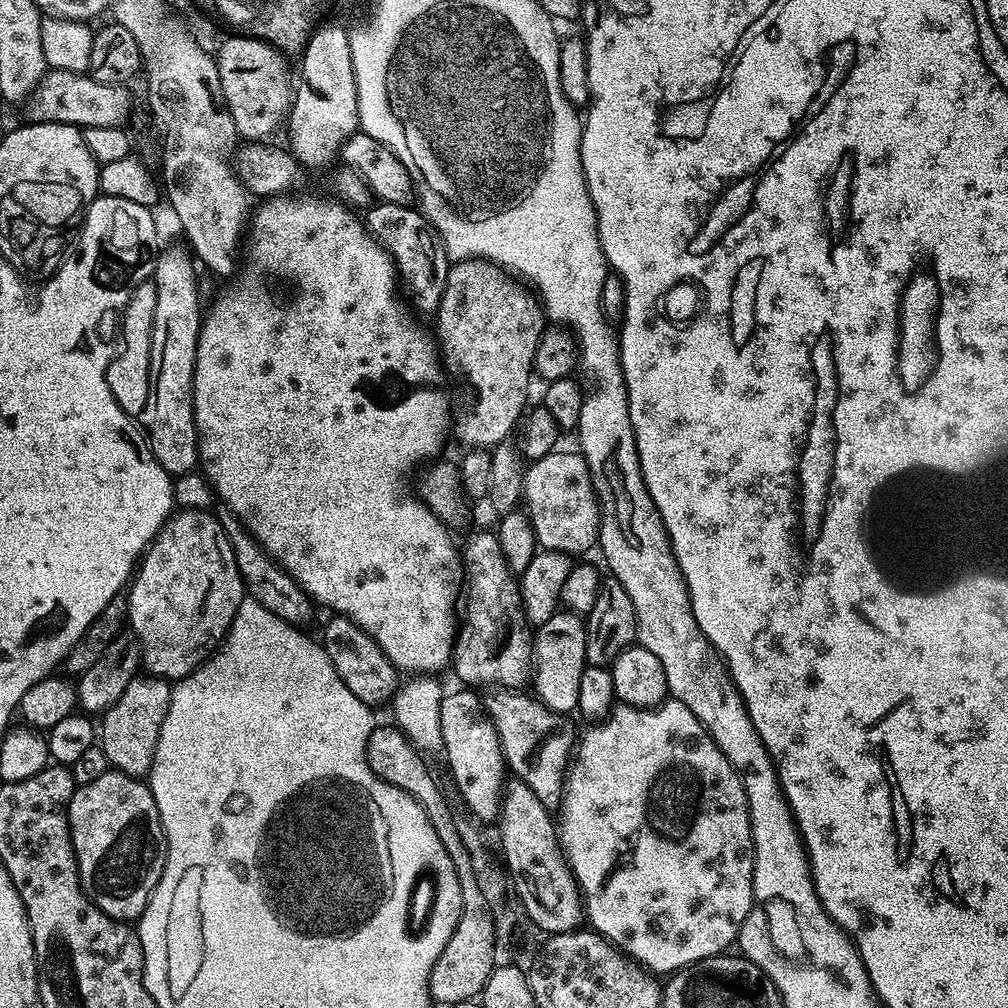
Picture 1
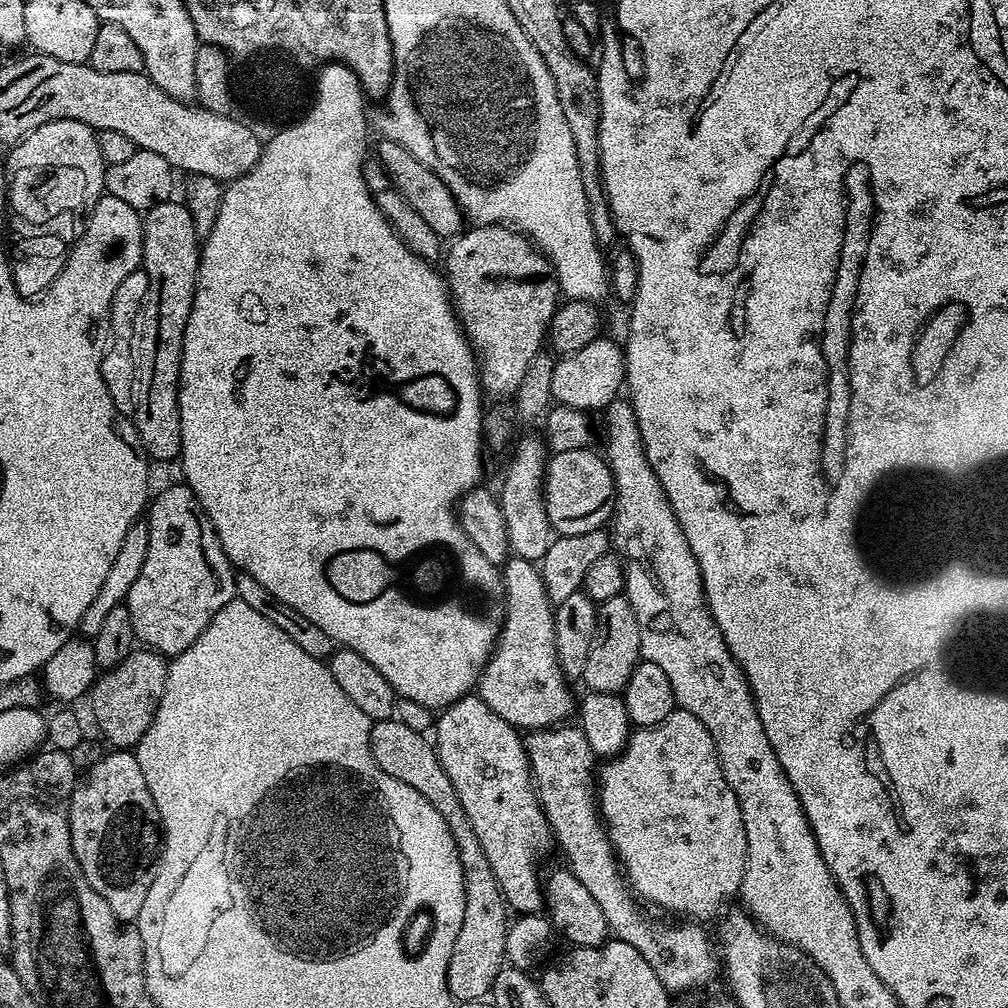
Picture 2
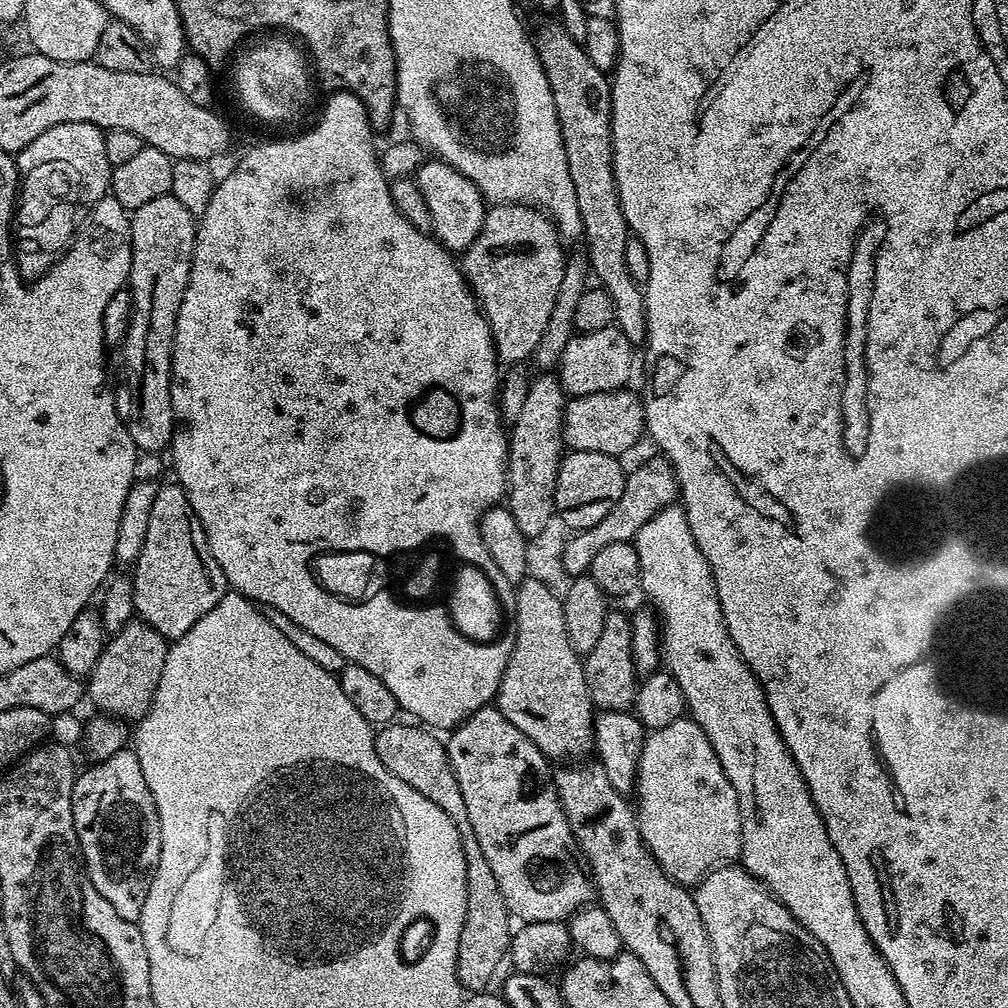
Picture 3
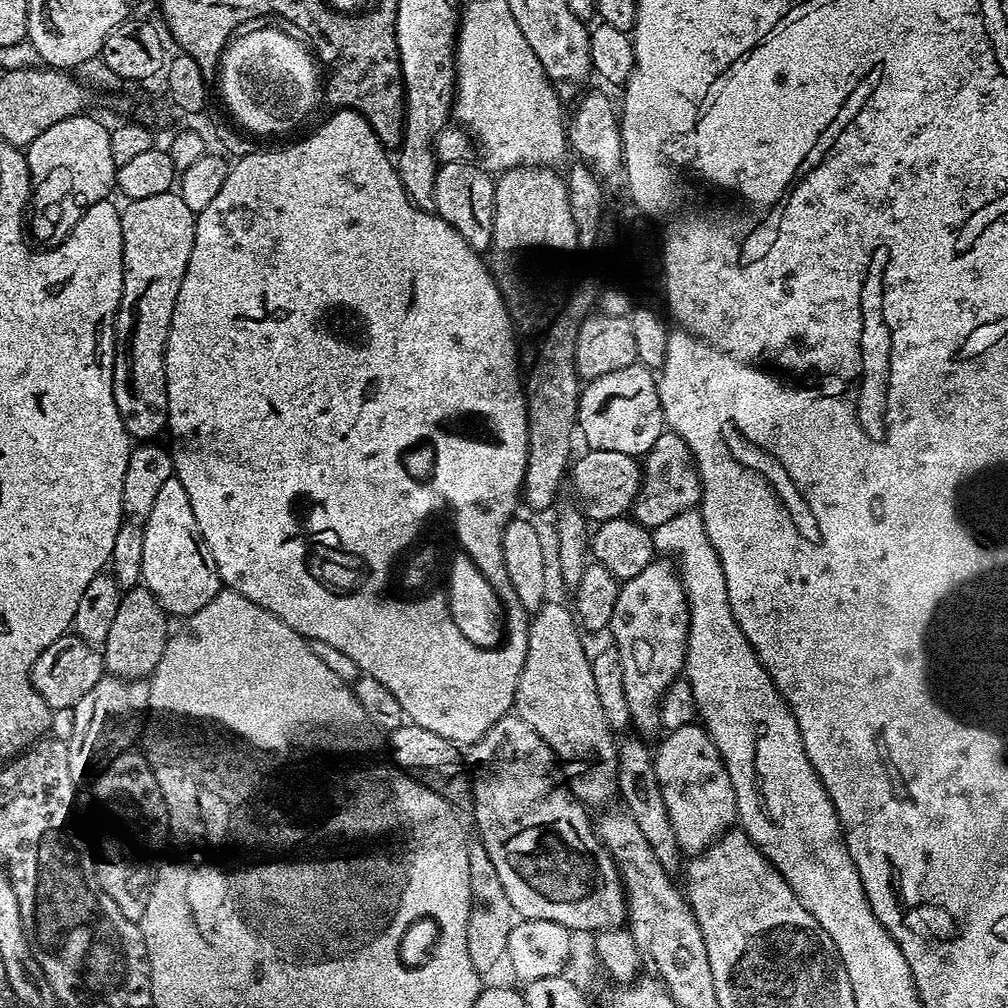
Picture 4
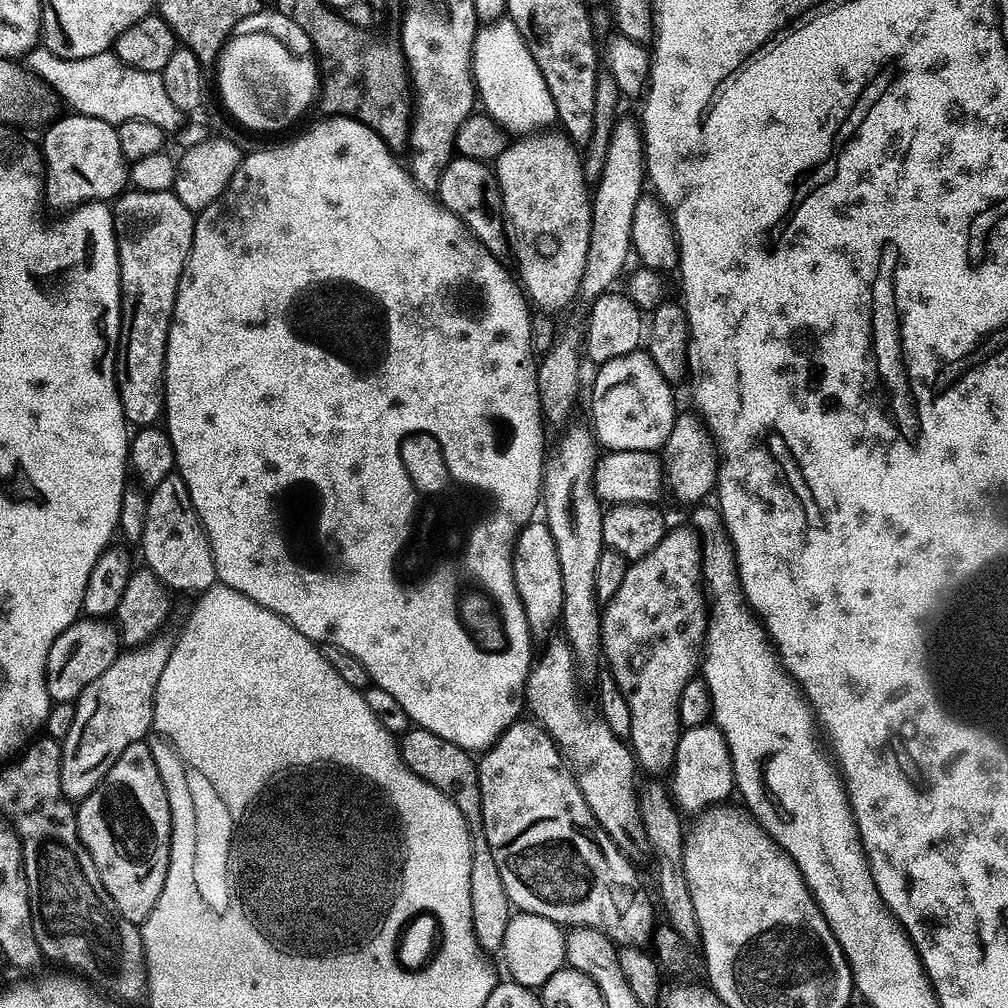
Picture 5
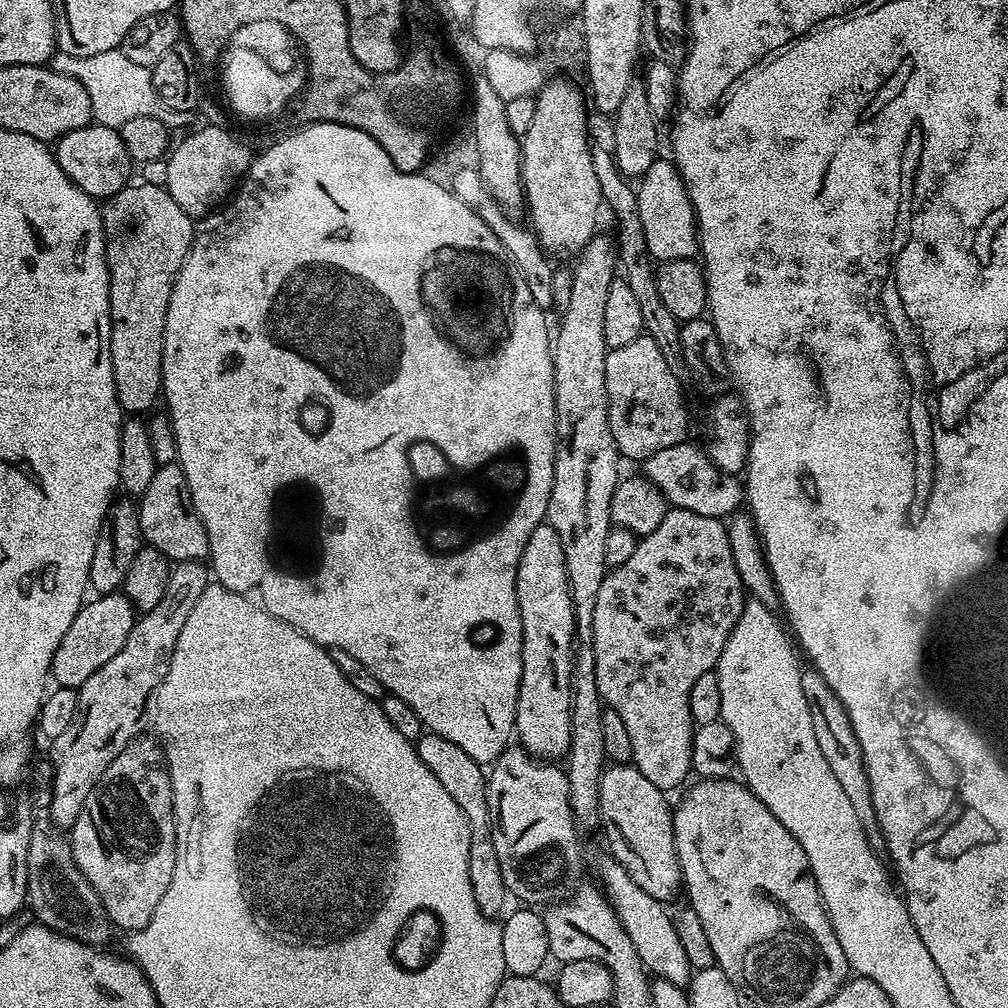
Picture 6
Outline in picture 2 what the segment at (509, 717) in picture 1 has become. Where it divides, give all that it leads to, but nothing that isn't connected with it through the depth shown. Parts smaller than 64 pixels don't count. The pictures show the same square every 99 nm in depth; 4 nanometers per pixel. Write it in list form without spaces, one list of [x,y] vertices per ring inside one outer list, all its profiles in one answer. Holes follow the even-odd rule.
[[[568,727],[532,730],[524,740],[536,797],[548,819],[555,847],[564,851],[568,871],[590,890],[594,902],[598,902],[602,914],[606,914],[609,933],[634,946],[634,950],[650,962],[650,970],[658,974],[658,982],[662,982],[669,993],[683,994],[703,989],[708,986],[704,984],[711,982],[716,968],[718,972],[718,960],[712,957],[712,944],[707,934],[696,922],[659,924],[639,908],[641,905],[626,883],[598,811],[598,757],[590,750],[590,742],[586,742],[586,734],[581,728]]]

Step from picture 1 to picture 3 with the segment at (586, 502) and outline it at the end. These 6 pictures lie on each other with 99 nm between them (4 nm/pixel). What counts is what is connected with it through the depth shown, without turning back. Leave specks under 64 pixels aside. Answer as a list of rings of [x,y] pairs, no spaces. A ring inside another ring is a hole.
[[[569,451],[561,459],[560,469],[558,470],[558,482],[556,483],[556,506],[554,512],[555,515],[562,518],[562,521],[570,530],[589,528],[598,522],[602,522],[602,518],[606,518],[610,506],[614,506],[614,502],[618,502],[618,498],[622,498],[626,468],[623,468],[620,463],[621,461],[617,457],[607,456],[601,452]]]

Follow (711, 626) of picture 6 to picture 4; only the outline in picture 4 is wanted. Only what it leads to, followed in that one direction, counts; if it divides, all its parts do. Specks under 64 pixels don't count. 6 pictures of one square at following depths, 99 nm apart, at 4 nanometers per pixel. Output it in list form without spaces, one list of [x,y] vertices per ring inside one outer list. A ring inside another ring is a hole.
[[[654,558],[646,570],[621,583],[611,632],[611,643],[622,658],[622,686],[626,686],[631,727],[640,734],[659,733],[660,703],[668,687],[681,679],[688,653],[688,595],[671,559]]]

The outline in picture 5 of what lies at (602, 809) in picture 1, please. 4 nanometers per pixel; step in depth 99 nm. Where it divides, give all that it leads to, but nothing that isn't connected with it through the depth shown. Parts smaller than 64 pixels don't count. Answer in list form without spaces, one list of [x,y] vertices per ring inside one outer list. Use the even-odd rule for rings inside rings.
[[[709,722],[702,726],[684,728],[680,734],[676,761],[672,764],[670,773],[670,792],[675,803],[685,813],[697,813],[707,806],[716,806],[728,795],[733,795],[736,775],[732,769],[732,759],[726,738],[715,723]]]

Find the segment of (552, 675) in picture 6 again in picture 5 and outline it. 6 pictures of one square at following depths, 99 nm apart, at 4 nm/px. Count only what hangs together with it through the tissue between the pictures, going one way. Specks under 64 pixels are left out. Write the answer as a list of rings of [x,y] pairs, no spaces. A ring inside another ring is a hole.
[[[533,519],[518,534],[512,565],[518,598],[522,598],[522,606],[526,610],[526,622],[533,637],[540,638],[555,624],[557,627],[562,610],[562,572],[559,570],[558,550],[555,548],[554,535],[543,519]]]

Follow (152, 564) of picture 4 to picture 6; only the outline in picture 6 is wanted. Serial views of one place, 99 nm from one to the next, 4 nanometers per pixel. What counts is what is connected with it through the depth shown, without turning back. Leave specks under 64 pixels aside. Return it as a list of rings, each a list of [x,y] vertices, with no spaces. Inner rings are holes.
[[[179,463],[157,467],[154,478],[150,478],[146,494],[138,498],[138,511],[140,534],[147,547],[157,548],[172,562],[200,562],[208,556],[208,535],[202,526],[202,518],[198,518],[186,474],[180,469]]]

